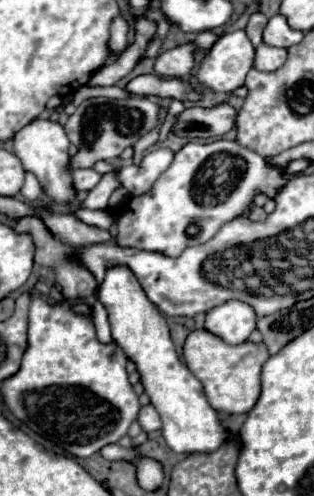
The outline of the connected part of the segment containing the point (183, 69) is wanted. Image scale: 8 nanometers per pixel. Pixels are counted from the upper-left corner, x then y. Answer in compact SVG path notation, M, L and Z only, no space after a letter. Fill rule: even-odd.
M185 44L185 46L177 46L173 50L165 50L155 58L153 72L157 76L165 76L165 78L187 76L195 64L193 58L195 58L195 46L193 44Z

